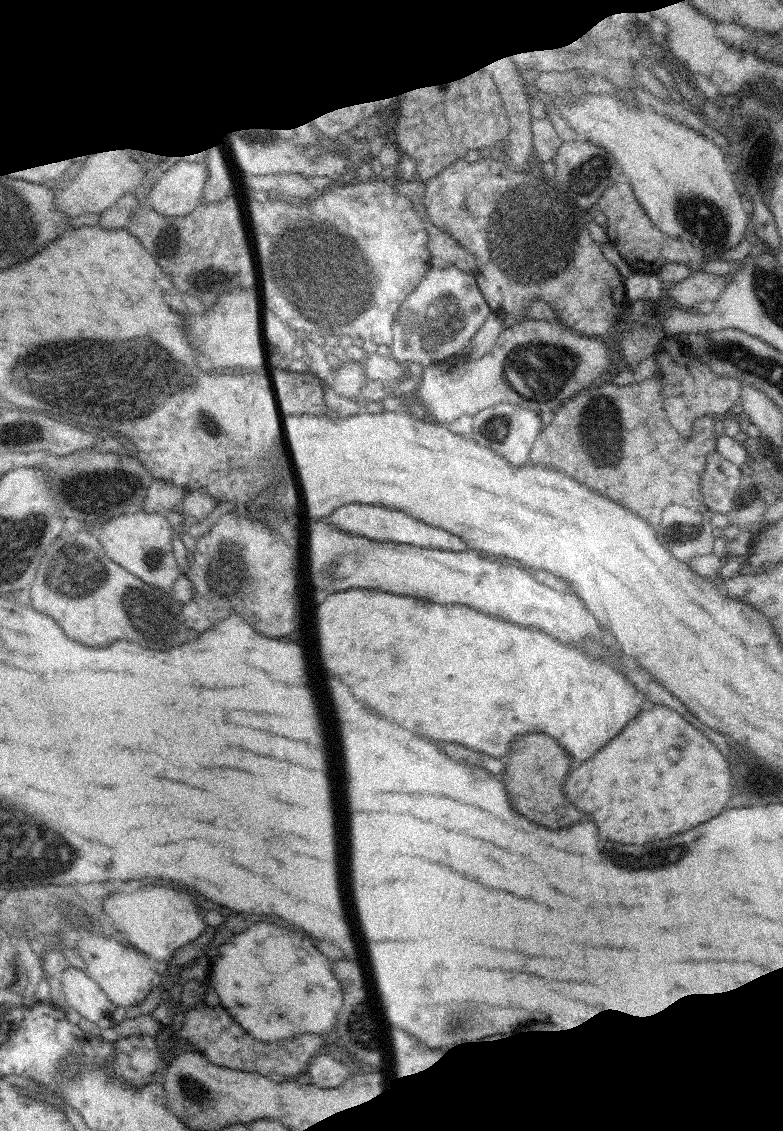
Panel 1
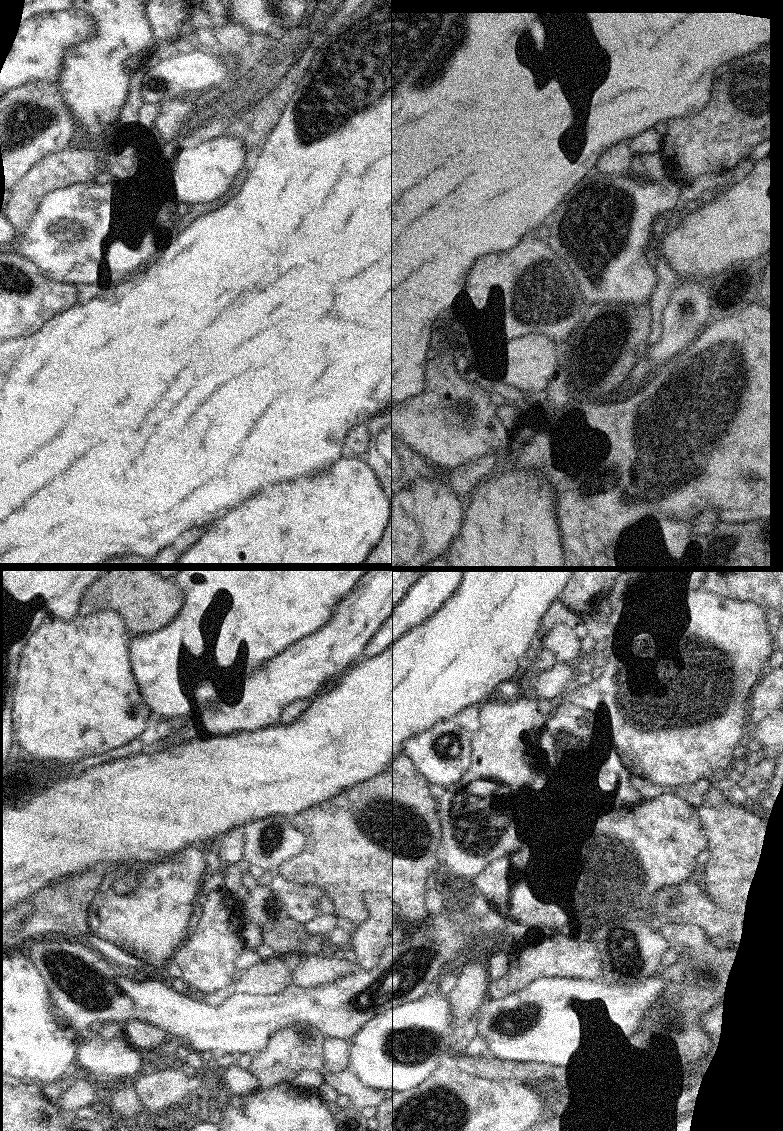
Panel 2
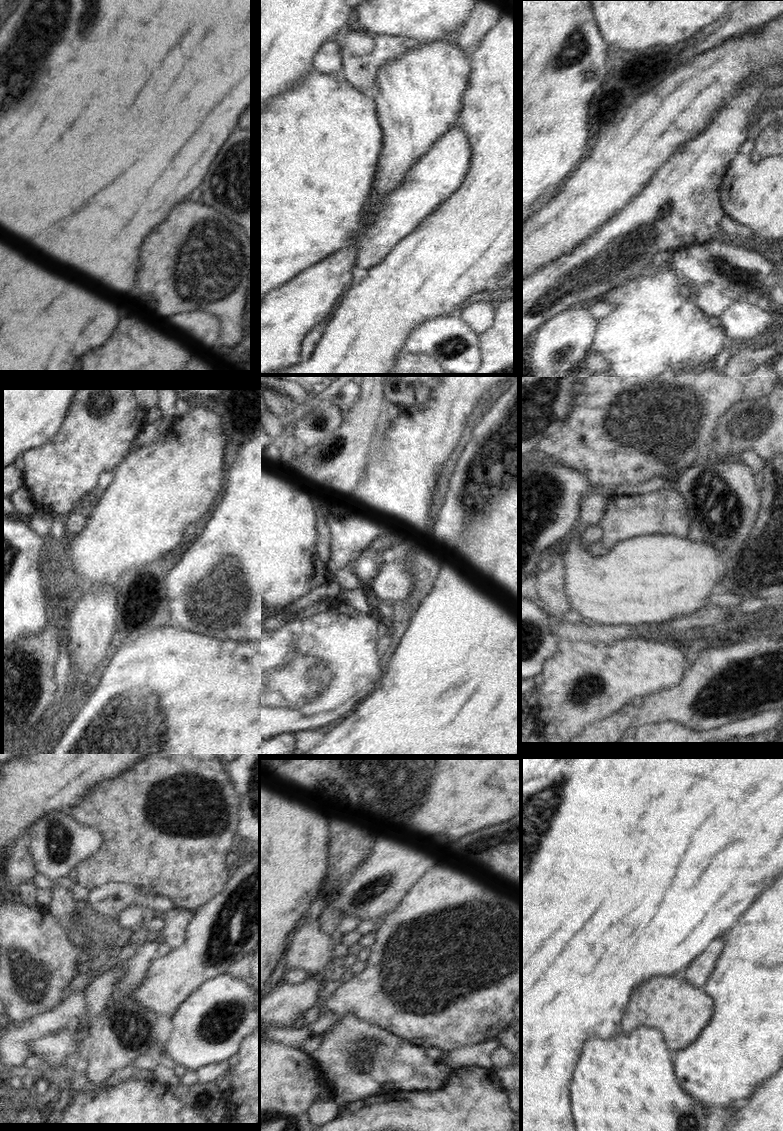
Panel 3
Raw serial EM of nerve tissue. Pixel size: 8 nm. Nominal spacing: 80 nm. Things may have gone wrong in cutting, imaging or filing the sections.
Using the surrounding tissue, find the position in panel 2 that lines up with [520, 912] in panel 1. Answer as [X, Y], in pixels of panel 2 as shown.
[21, 512]

